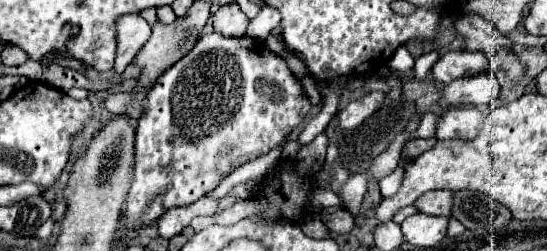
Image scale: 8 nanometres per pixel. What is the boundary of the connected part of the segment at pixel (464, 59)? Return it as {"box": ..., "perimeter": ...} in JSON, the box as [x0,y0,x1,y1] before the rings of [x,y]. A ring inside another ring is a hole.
{"box":[432,52,490,84],"perimeter":[[[446,52],[432,68],[432,74],[438,82],[450,84],[464,76],[476,76],[490,70],[490,60],[482,52]]]}

